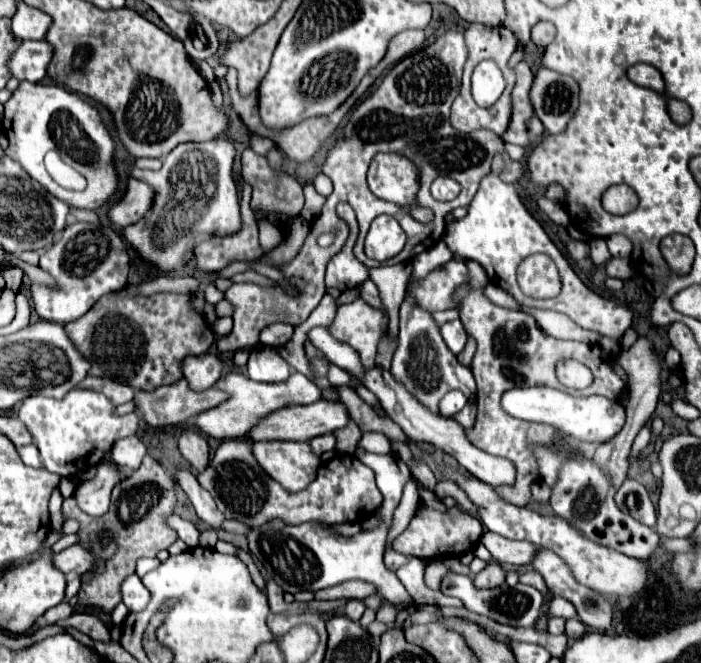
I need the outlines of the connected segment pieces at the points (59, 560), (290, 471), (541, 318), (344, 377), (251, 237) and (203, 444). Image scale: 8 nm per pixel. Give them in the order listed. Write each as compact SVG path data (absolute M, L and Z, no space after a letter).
M74 544L74 546L70 546L70 548L66 548L66 550L58 552L58 554L54 554L52 562L64 574L76 572L78 576L82 576L82 574L86 574L92 568L94 558L92 558L92 554L88 550L80 548L80 544Z
M256 442L252 454L286 492L304 490L320 466L320 458L308 448L308 442Z
M522 306L522 310L526 310L528 314L532 314L536 318L536 322L544 328L544 332L548 332L554 338L564 338L564 340L580 340L580 342L588 344L596 344L598 342L598 334L584 330L580 326L576 326L570 318L566 318L564 314L552 312L552 310L538 310L538 308L526 308Z
M331 362L328 363L329 363L329 368L328 368L327 378L333 386L352 385L350 381L350 376L347 372L345 372L344 370L342 370L341 368L339 368L338 366L334 365Z
M244 188L240 198L242 208L242 230L226 238L210 238L196 248L194 266L204 272L220 272L234 260L256 260L264 250L258 244L258 222L250 210L248 200L244 200Z
M182 432L178 440L178 450L184 460L198 472L204 472L208 466L208 442L198 432Z

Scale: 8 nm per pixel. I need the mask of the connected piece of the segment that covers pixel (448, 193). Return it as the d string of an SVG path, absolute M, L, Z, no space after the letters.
M436 178L432 182L432 196L438 200L454 200L460 192L460 186L452 178Z

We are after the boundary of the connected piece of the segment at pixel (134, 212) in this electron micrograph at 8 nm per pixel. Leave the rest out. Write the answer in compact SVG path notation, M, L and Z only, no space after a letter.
M128 178L126 192L120 200L116 200L108 208L108 218L112 226L124 228L128 224L138 222L144 216L144 212L150 208L150 202L152 202L152 188L148 188L148 184L140 180Z

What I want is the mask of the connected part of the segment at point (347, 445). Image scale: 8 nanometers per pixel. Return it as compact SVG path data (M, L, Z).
M352 418L344 428L334 430L332 434L336 436L336 452L340 452L340 454L344 454L344 452L354 454L354 450L358 448L358 442L362 438L362 432L360 432L358 424Z

